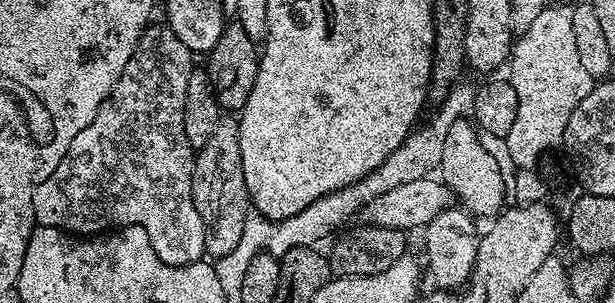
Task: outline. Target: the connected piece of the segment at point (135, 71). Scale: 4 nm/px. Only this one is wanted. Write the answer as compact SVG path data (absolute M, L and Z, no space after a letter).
M153 23L146 28L127 63L127 67L123 67L123 75L119 75L115 87L109 92L108 99L99 107L95 119L87 127L83 127L83 131L79 131L79 135L75 135L75 139L71 139L71 147L67 147L67 151L63 155L59 170L59 178L61 177L61 217L57 217L56 180L44 181L33 188L33 220L38 226L55 227L74 235L100 235L114 227L138 225L143 227L143 231L147 231L147 239L151 239L151 247L155 247L155 255L159 255L159 259L163 259L163 263L190 265L206 256L203 219L195 207L193 192L191 191L195 151L191 147L191 143L187 143L187 131L183 131L183 99L187 99L187 79L191 79L193 74L195 68L195 62L193 61L195 61L194 54L190 53L187 47L183 47L183 43L179 43L175 31L171 31L168 24L156 25L156 23Z

